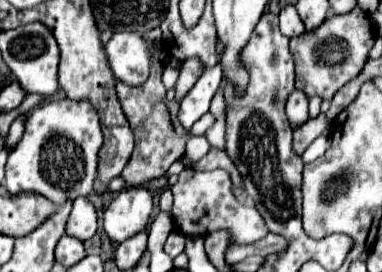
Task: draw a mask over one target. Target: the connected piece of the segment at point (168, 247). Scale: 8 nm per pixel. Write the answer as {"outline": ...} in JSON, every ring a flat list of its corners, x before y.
{"outline":[[180,230,170,232,170,236,168,236,166,244,164,244,164,250,170,252,170,256,172,256,172,254,178,256,178,254,184,250,184,234,182,234]]}

